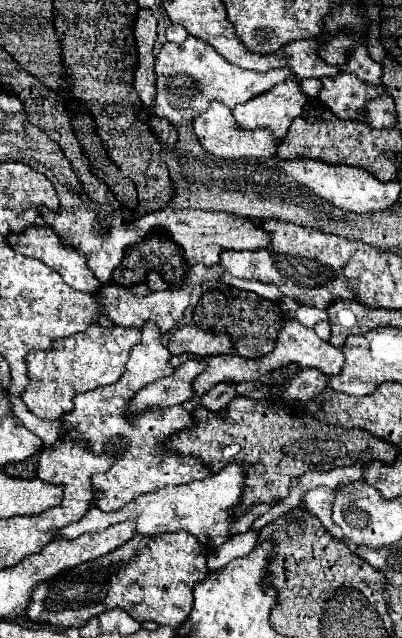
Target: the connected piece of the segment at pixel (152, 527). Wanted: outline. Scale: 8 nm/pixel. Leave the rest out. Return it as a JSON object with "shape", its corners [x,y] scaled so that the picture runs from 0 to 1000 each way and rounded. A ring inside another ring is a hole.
{"shape":[[[567,727],[567,730],[557,730],[557,737],[547,737],[532,746],[517,746],[512,752],[453,759],[453,762],[423,762],[423,765],[403,765],[403,768],[388,768],[373,774],[353,774],[338,784],[318,787],[308,796],[284,799],[284,803],[259,803],[259,799],[229,793],[219,799],[219,806],[209,806],[209,812],[199,812],[199,818],[184,818],[184,821],[164,824],[159,831],[139,831],[134,843],[179,846],[214,834],[254,834],[259,828],[269,828],[279,821],[333,815],[338,837],[398,840],[413,834],[463,831],[463,834],[483,837],[507,856],[512,856],[512,850],[517,850],[517,856],[527,856],[532,846],[567,846],[567,837],[612,834],[627,824],[627,818],[667,799],[662,790],[642,790],[622,803],[612,803],[602,812],[577,812],[577,793],[587,793],[597,787],[602,768],[607,768],[607,737],[592,727]]]}

